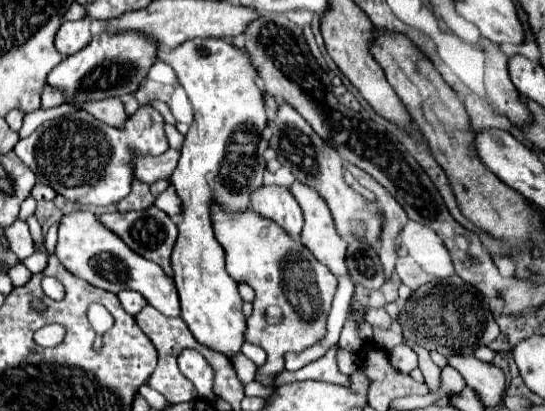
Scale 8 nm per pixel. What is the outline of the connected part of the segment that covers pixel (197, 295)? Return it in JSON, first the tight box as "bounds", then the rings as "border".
{"bounds":[157,39,267,359],"border":[[[225,39],[187,41],[175,49],[161,49],[157,57],[173,67],[181,87],[187,91],[187,97],[195,109],[195,119],[189,127],[189,133],[185,135],[179,165],[171,175],[171,183],[175,185],[177,195],[183,201],[183,221],[179,223],[179,237],[173,249],[173,271],[181,299],[181,319],[187,323],[189,331],[201,345],[223,353],[227,359],[233,359],[237,353],[241,353],[241,347],[245,343],[247,323],[241,311],[243,301],[237,291],[237,281],[231,279],[225,271],[225,253],[213,235],[209,207],[217,199],[217,203],[231,211],[247,209],[251,189],[257,189],[263,183],[263,153],[267,149],[267,139],[263,137],[263,131],[267,127],[267,115],[263,105],[265,91],[257,85],[257,69],[253,67],[249,53],[237,49]]]}

